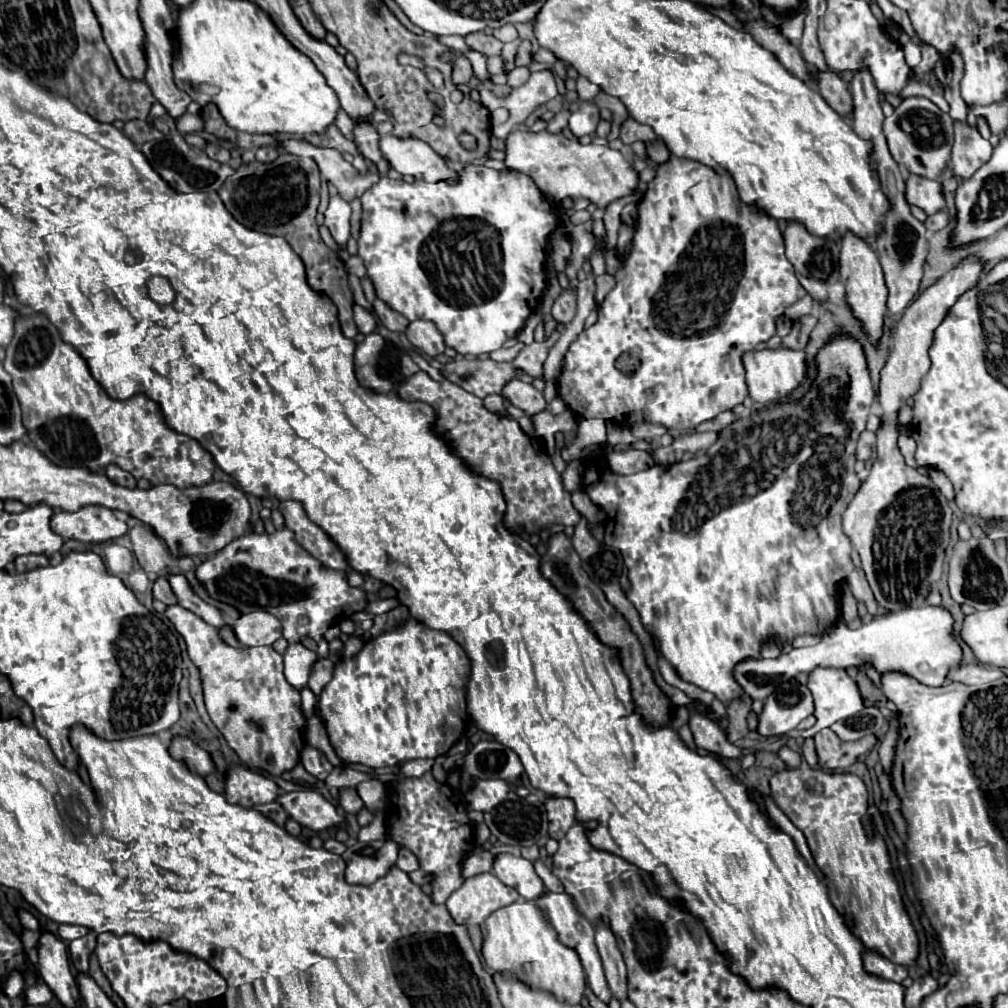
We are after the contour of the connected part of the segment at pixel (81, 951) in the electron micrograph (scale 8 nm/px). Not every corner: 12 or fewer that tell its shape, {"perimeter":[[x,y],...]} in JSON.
{"perimeter":[[88,932],[68,946],[72,966],[88,974],[96,934]]}

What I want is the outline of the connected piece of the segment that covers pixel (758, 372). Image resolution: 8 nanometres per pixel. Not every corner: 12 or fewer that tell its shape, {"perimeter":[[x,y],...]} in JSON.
{"perimeter":[[800,350],[744,354],[750,398],[768,404],[806,382]]}

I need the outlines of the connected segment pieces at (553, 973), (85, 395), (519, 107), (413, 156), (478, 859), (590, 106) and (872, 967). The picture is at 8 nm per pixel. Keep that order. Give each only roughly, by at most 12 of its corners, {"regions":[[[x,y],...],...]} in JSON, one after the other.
{"regions":[[[534,902],[486,920],[482,956],[576,1004],[586,974]],[[36,312],[4,370],[58,466],[200,486],[212,456],[158,404],[112,400]],[[532,72],[506,98],[480,90],[488,110],[508,108],[510,124],[522,124],[540,104],[558,96],[554,72]],[[382,136],[380,150],[400,174],[456,184],[426,142]],[[494,852],[468,856],[464,878],[490,872]],[[580,102],[570,114],[568,128],[574,136],[594,134],[600,108]],[[866,950],[864,968],[884,980],[902,982],[906,966]]]}

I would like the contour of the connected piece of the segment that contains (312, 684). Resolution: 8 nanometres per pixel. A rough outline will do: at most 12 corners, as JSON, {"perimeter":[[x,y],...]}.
{"perimeter":[[318,658],[308,688],[318,696],[330,682],[334,662]]}

